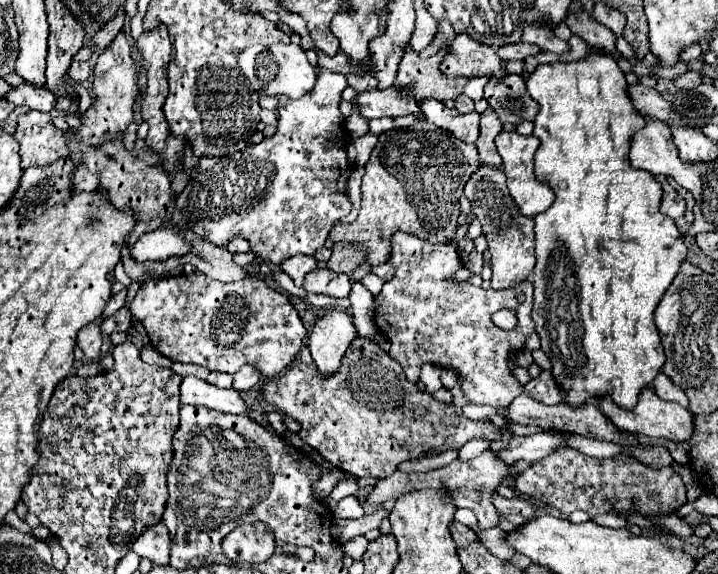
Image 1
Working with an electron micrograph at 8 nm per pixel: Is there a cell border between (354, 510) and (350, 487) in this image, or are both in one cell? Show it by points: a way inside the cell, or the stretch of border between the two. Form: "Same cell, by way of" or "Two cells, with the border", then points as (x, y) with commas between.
Two cells, with the border (332, 511), (334, 510), (334, 507), (336, 507), (340, 499), (343, 499), (344, 497), (350, 495), (358, 495)

